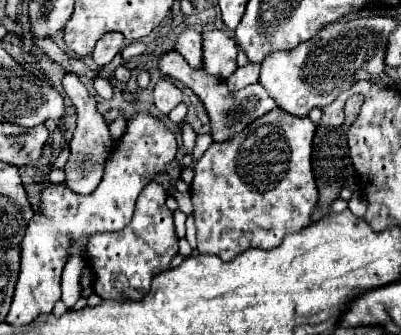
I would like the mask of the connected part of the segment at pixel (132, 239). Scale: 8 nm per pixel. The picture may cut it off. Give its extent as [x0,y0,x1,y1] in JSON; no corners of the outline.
[86,182,178,300]

